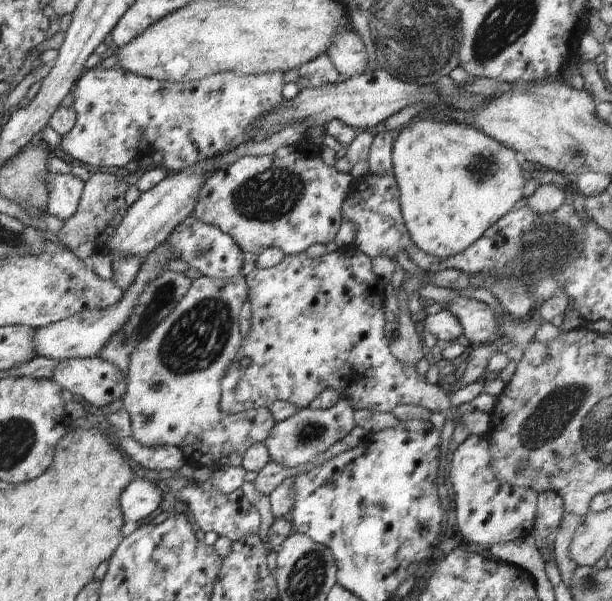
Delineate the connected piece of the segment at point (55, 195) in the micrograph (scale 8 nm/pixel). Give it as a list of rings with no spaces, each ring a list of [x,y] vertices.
[[[48,172],[45,177],[48,178],[47,215],[56,215],[63,221],[70,219],[81,201],[85,183],[71,173]]]

